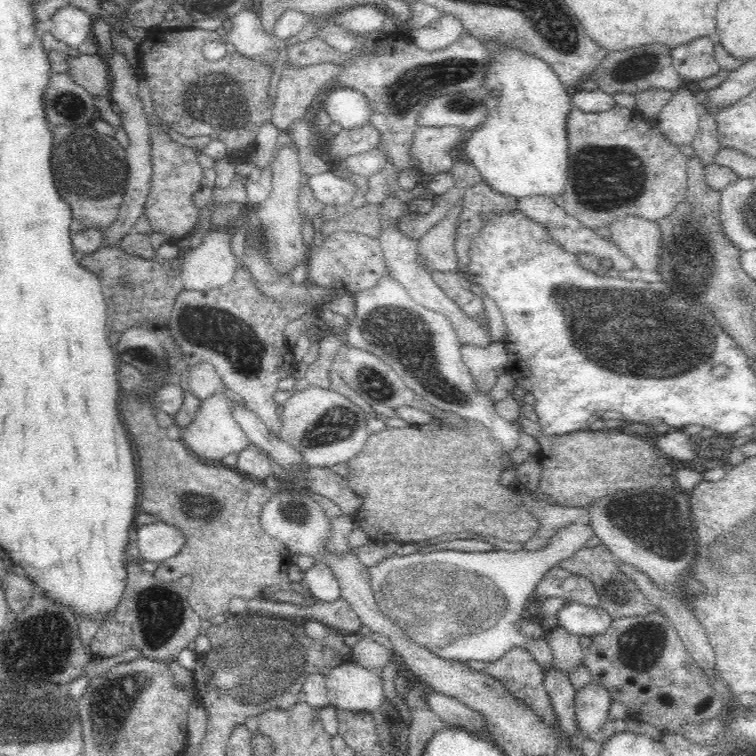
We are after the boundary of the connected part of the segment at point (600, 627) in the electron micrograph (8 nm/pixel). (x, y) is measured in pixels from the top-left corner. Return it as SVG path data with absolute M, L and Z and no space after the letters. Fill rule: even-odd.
M568 602L556 612L558 624L562 630L570 632L572 636L596 636L604 634L606 628L614 622L610 612L606 612L602 606L600 608L590 608L580 602Z

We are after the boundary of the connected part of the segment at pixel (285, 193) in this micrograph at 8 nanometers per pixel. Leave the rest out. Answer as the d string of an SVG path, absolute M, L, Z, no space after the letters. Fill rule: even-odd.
M290 128L282 130L284 134L288 134L292 138L292 144L284 144L280 146L280 150L274 154L274 160L270 164L270 170L274 174L272 178L272 192L268 196L268 200L264 200L258 208L256 208L256 216L260 218L260 222L264 224L266 230L266 250L264 254L268 256L258 256L254 250L244 250L244 256L240 260L240 266L244 266L256 280L260 282L274 282L278 280L278 276L288 274L294 264L308 262L308 252L306 246L302 244L302 216L300 216L300 202L298 202L298 190L300 190L300 178L302 178L302 166L300 166L300 150L294 142L294 134Z

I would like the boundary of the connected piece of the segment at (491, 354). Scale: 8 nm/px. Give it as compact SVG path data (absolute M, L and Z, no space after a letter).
M492 342L490 346L462 344L460 352L464 364L470 368L482 392L490 392L496 386L498 376L506 374L508 354L504 342Z

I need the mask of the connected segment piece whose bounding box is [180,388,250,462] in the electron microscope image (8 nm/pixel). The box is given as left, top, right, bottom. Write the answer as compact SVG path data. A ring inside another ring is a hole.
M224 388L222 392L216 392L212 396L208 396L206 400L202 400L198 414L194 416L194 420L182 430L180 440L202 460L206 462L220 462L224 456L228 454L238 454L242 452L250 442L244 434L244 430L238 426L238 422L234 420L234 402L228 396L228 390Z

